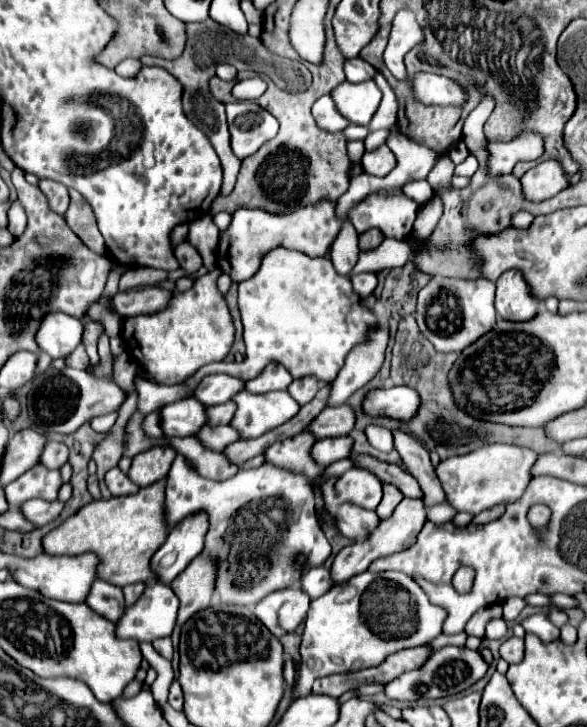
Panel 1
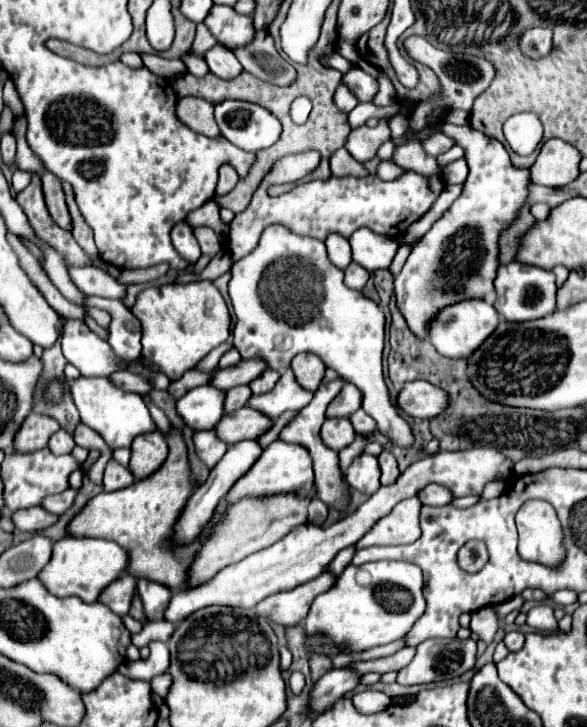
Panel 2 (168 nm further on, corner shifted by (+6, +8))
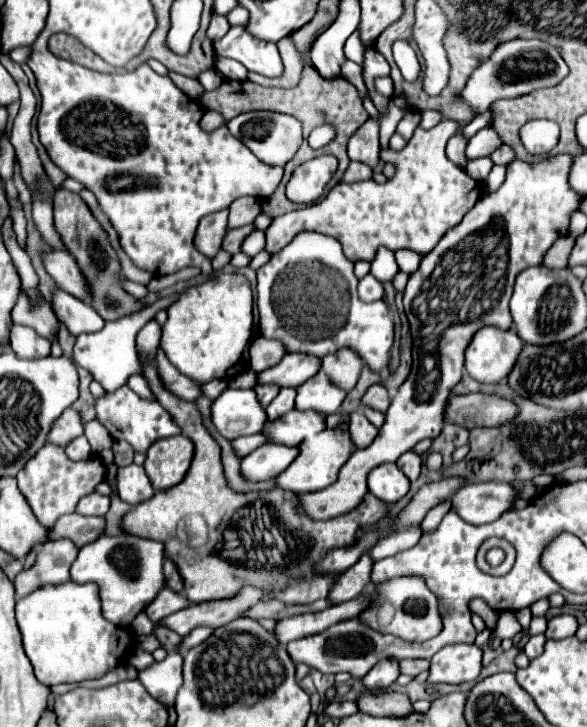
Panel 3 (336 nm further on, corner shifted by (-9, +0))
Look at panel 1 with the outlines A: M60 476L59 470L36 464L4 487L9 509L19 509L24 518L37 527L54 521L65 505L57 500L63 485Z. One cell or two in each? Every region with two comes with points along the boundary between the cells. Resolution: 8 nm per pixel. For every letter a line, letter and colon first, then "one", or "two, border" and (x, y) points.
A: two, border (56, 500), (48, 501), (41, 498), (30, 498), (19, 508)

